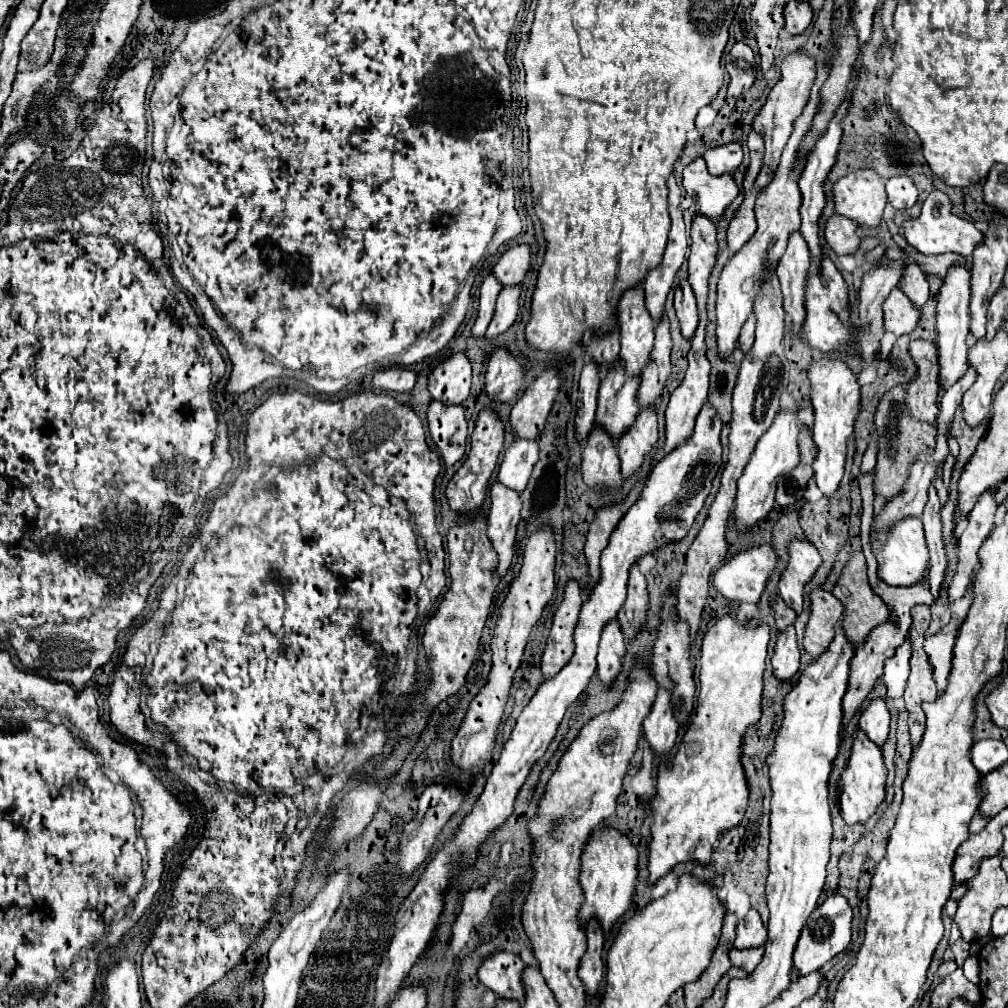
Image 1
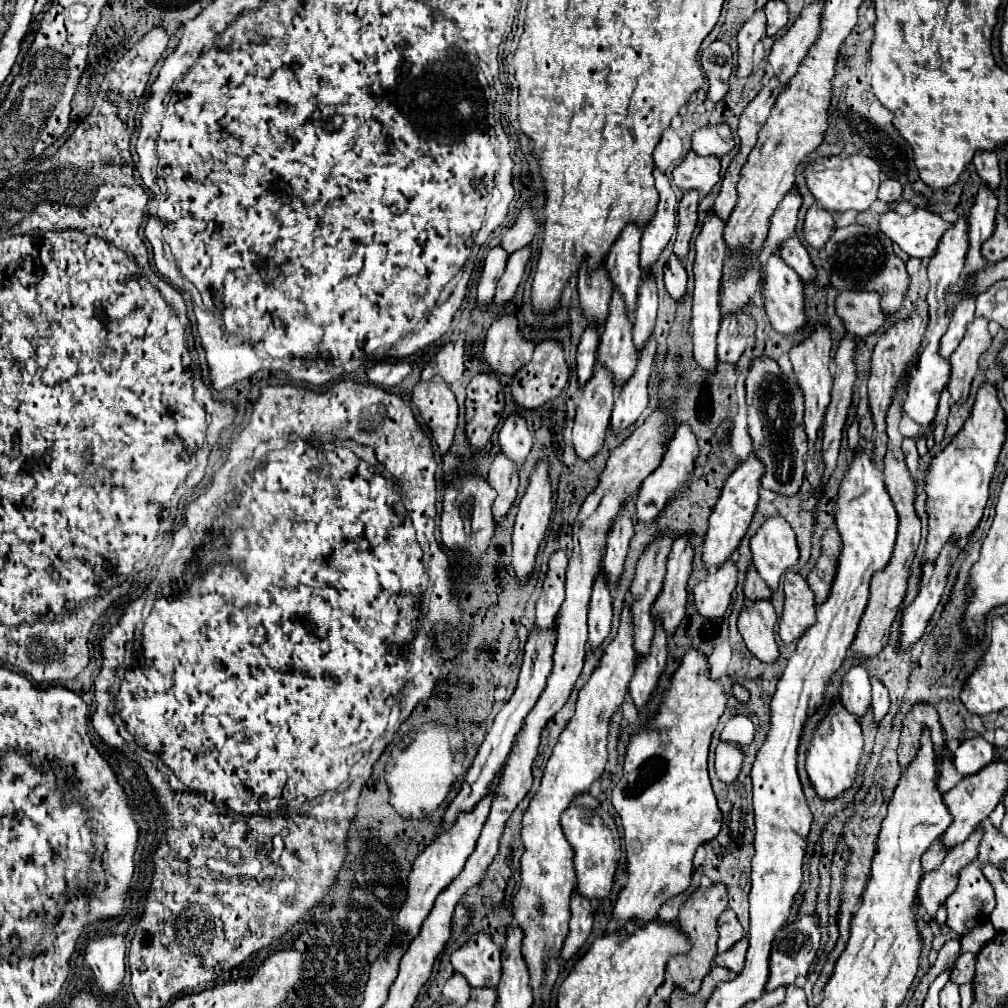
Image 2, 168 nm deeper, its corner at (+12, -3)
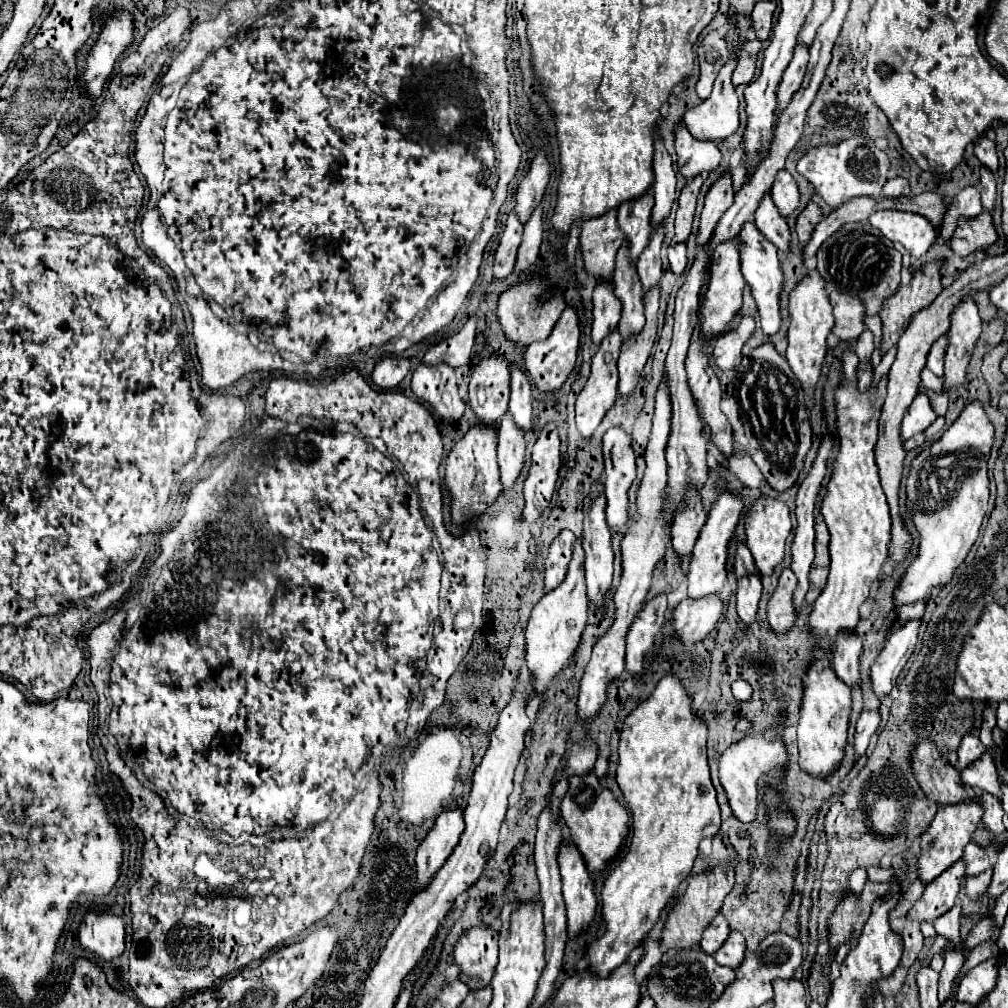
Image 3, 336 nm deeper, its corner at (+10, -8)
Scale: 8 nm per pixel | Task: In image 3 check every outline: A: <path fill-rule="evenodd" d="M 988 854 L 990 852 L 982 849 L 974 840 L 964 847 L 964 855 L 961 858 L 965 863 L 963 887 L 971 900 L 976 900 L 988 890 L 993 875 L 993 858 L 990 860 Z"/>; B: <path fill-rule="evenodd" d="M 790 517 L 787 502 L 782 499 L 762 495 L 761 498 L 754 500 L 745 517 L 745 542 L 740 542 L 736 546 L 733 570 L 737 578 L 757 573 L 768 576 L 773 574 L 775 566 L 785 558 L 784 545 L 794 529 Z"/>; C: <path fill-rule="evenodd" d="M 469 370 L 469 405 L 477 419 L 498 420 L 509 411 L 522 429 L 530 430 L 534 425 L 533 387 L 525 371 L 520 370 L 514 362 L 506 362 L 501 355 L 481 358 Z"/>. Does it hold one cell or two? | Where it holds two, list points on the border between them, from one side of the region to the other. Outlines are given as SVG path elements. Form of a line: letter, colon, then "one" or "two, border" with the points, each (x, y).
A: two, border (992, 869), (984, 869), (977, 874), (965, 877)
B: two, border (744, 543), (747, 545), (755, 568), (759, 572)
C: two, border (509, 363), (509, 387), (509, 410)

